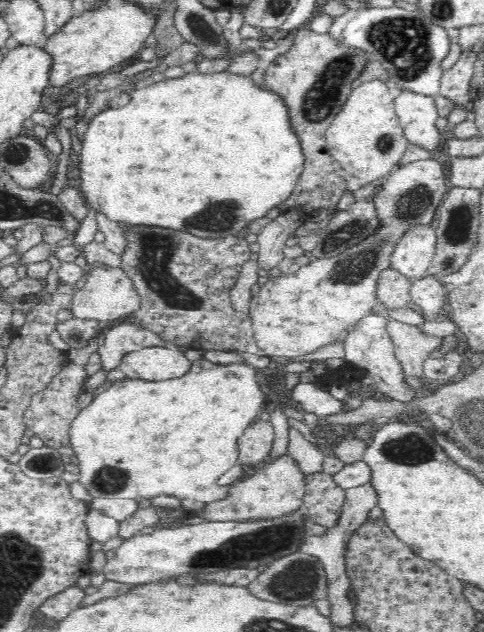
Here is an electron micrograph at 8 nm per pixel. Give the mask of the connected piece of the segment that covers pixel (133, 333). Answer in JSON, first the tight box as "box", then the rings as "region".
{"box":[98,322,164,373],"region":[[[120,322],[121,326],[108,326],[100,335],[103,342],[98,346],[103,370],[107,373],[116,370],[119,360],[124,353],[138,350],[142,347],[154,345],[164,346],[164,340],[155,332],[146,330],[142,326],[127,326],[127,322]]]}

